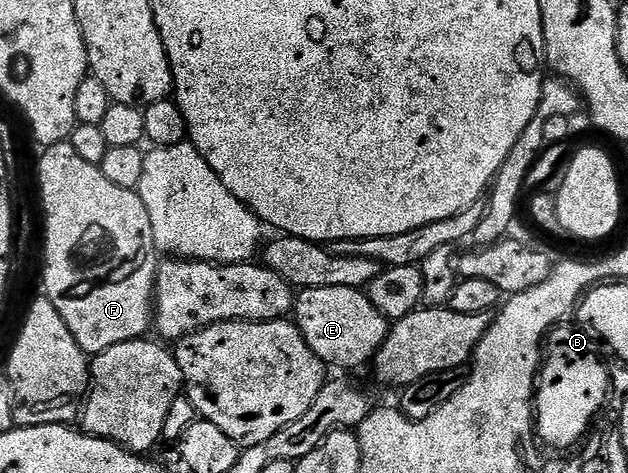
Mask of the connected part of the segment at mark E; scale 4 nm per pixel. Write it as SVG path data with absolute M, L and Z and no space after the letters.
M318 287L302 289L294 297L294 324L306 339L310 351L325 366L356 369L375 358L386 339L390 323L370 303L367 292L350 287Z

